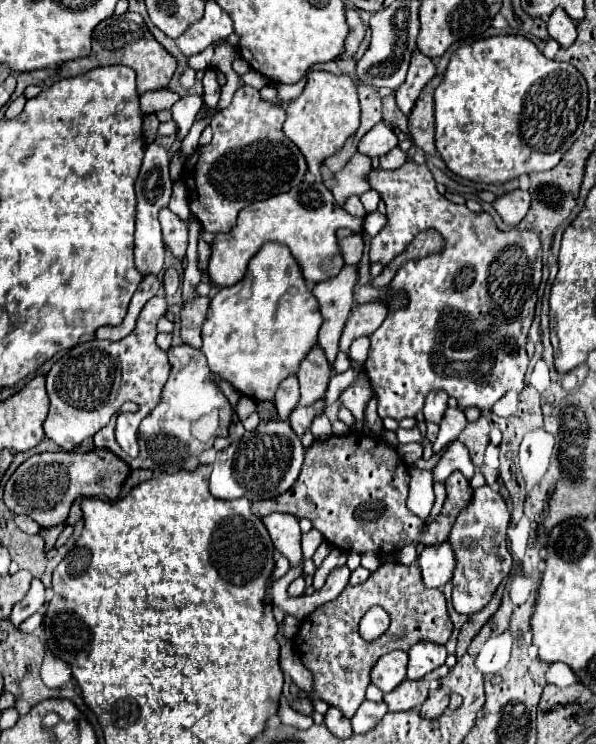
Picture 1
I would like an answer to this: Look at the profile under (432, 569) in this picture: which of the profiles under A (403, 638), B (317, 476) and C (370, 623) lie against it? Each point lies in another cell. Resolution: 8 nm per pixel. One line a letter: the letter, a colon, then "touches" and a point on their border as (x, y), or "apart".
A: touches (422, 580)
B: touches (433, 544)
C: apart

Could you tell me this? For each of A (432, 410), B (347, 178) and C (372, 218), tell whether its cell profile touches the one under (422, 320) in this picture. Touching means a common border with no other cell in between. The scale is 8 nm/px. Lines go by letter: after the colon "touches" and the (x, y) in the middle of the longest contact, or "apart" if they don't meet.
A: touches (430, 392)
B: touches (369, 179)
C: touches (383, 227)

